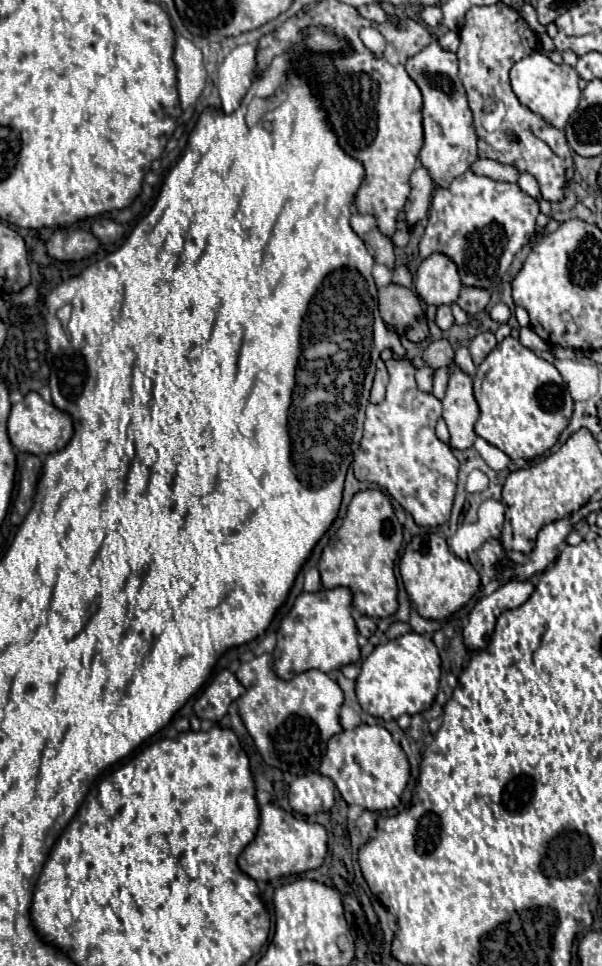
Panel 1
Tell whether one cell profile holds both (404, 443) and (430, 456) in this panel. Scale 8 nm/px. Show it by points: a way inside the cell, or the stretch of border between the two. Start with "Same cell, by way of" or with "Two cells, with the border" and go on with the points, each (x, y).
Same cell, by way of (417, 450)

